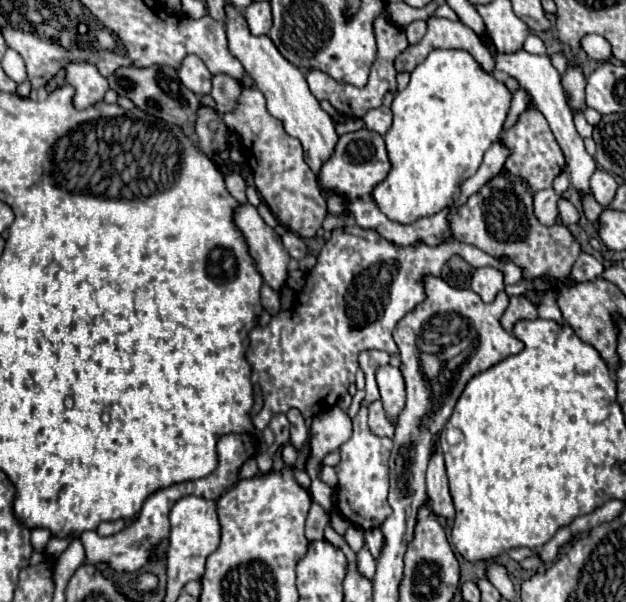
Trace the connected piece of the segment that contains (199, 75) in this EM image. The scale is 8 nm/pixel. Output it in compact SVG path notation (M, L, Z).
M186 56L182 62L182 68L178 70L178 76L182 84L198 96L210 94L212 90L212 74L208 72L208 68L198 56Z

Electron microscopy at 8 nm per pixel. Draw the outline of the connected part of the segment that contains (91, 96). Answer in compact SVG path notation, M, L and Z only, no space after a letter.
M72 62L66 66L66 82L76 90L74 108L84 110L100 102L108 90L108 80L88 62Z

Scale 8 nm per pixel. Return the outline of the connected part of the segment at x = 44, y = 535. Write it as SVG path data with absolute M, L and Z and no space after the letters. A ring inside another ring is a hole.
M32 530L32 548L36 552L44 552L48 540L50 540L50 532L48 530Z

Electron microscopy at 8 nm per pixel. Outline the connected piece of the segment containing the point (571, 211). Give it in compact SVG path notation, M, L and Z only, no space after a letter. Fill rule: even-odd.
M560 200L560 204L558 204L558 208L560 208L560 220L566 224L566 226L570 226L570 224L578 224L578 210L568 202L568 200Z

